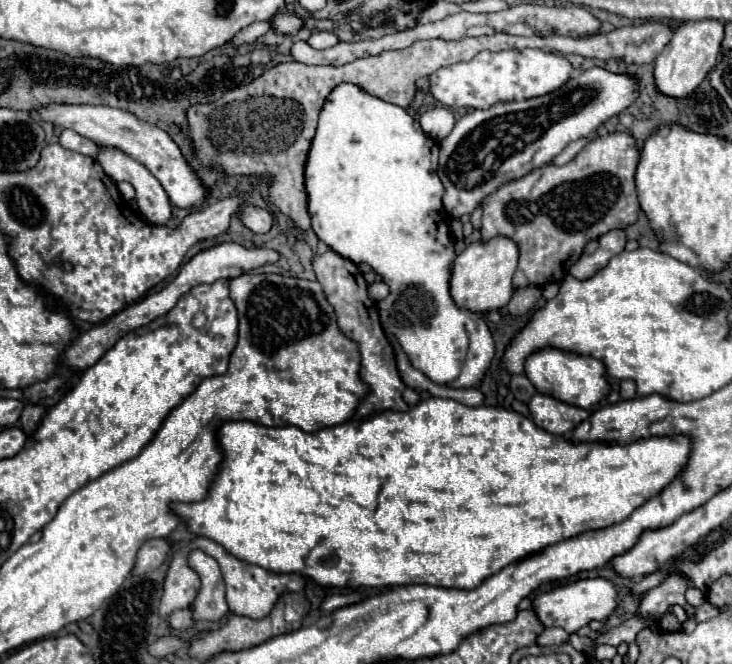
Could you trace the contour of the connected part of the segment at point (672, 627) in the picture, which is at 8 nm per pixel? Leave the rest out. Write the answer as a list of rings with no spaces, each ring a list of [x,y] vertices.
[[[671,611],[666,612],[659,622],[659,626],[663,631],[673,632],[680,629],[678,619],[672,615]]]

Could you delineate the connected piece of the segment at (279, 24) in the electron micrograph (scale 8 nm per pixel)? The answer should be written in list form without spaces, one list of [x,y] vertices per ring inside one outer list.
[[[280,13],[274,19],[270,19],[270,23],[272,23],[272,27],[276,31],[286,33],[286,35],[288,33],[298,33],[300,27],[302,27],[302,19],[298,15],[294,15],[294,13]]]

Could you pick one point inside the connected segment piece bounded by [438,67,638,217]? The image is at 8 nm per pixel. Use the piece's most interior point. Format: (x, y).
(487, 149)

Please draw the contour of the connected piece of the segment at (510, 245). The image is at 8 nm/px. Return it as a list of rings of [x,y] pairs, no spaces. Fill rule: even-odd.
[[[496,237],[490,241],[470,243],[462,253],[454,257],[450,269],[450,295],[460,309],[474,313],[486,313],[492,309],[502,309],[508,305],[514,287],[512,275],[518,265],[518,247],[508,237]]]

